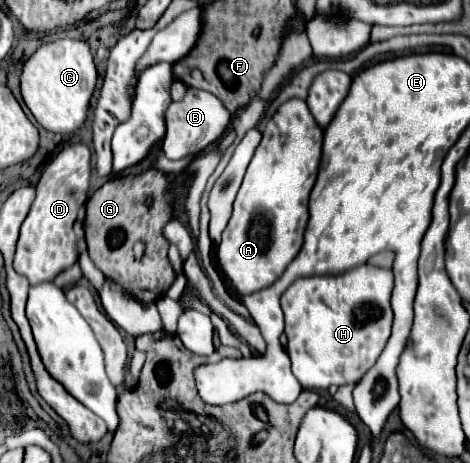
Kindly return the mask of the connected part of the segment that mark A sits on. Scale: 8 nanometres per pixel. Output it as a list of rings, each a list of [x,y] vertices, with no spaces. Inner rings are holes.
[[[289,99],[285,101],[271,121],[263,129],[261,143],[257,145],[239,193],[233,203],[233,215],[229,219],[227,229],[223,231],[223,239],[217,247],[219,267],[231,285],[237,289],[239,295],[249,295],[261,291],[263,287],[273,285],[285,267],[295,259],[303,245],[303,231],[309,219],[309,193],[317,179],[317,167],[321,159],[321,143],[323,143],[323,129],[313,119],[307,103],[303,99]]]

